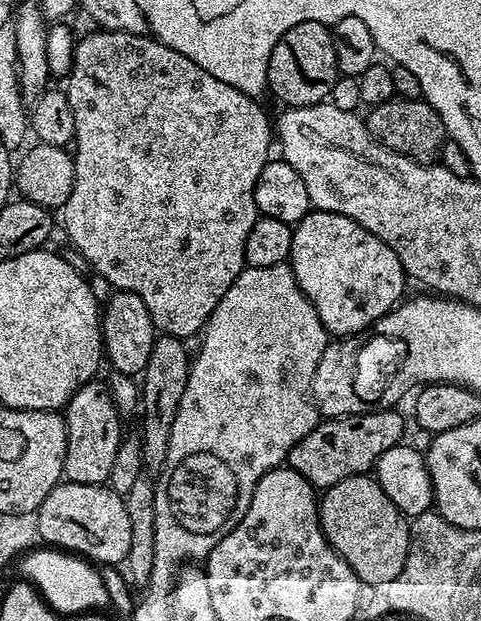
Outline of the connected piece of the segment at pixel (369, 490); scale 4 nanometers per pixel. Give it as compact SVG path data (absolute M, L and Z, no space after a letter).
M359 473L323 490L318 501L320 526L332 550L344 560L360 580L361 586L387 585L402 571L408 554L409 522L390 503L375 476Z

